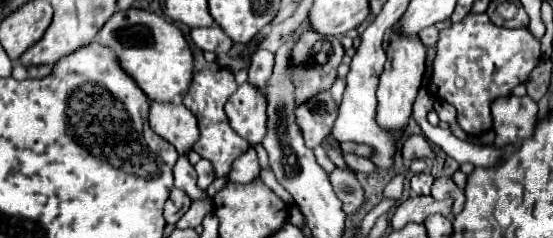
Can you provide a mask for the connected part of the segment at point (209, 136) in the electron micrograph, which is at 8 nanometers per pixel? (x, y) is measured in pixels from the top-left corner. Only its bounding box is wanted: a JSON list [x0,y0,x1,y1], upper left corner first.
[182,67,250,177]

